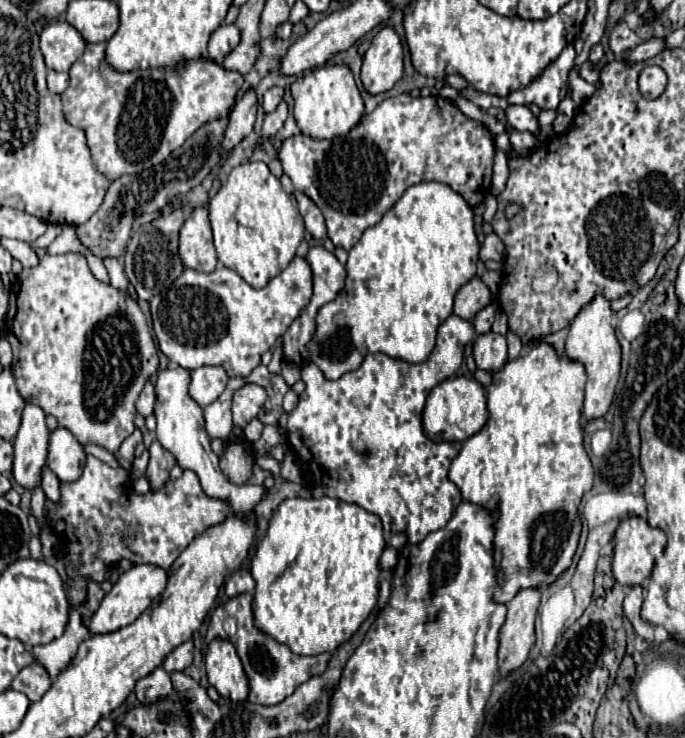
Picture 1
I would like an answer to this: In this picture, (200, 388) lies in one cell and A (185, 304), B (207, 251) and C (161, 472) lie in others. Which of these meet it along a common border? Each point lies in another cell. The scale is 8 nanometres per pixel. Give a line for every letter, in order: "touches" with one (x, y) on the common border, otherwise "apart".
A: touches (213, 365)
B: apart
C: apart

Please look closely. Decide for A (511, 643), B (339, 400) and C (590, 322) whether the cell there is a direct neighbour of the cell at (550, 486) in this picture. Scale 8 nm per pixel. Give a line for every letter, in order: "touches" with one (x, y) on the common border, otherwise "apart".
A: touches (521, 589)
B: touches (451, 479)
C: touches (585, 382)

